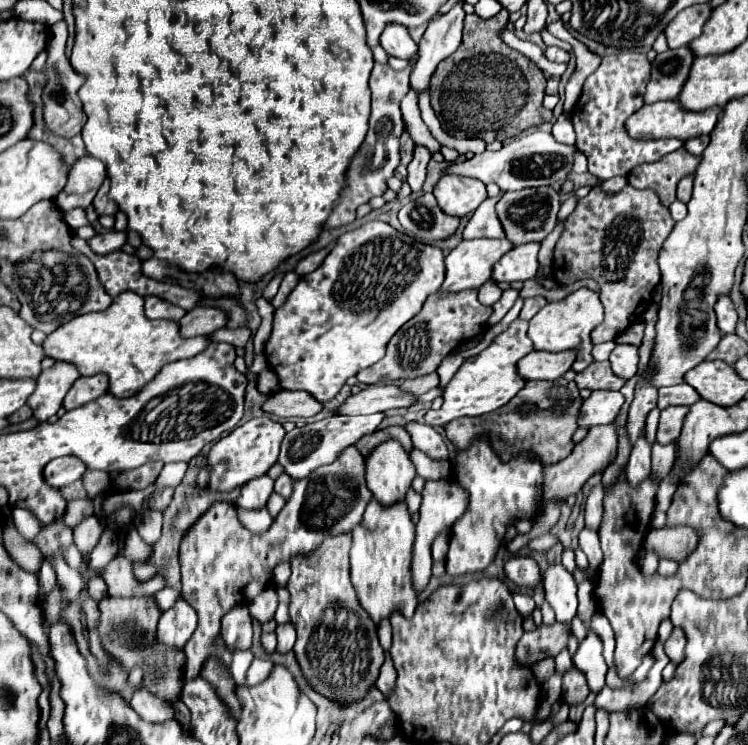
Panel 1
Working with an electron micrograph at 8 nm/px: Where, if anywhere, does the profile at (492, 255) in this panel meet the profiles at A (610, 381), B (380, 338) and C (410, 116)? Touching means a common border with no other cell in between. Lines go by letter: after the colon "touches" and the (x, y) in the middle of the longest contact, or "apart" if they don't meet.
A: apart
B: touches (444, 273)
C: apart

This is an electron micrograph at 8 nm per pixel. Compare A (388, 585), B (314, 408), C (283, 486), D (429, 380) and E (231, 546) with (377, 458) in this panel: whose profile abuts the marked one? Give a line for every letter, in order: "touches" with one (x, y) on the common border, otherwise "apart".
A: touches (386, 505)
B: apart
C: apart
D: apart
E: touches (365, 478)

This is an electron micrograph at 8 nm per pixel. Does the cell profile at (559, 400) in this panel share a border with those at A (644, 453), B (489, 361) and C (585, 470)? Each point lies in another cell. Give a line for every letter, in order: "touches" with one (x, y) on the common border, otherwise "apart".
A: apart
B: touches (488, 412)
C: touches (564, 458)

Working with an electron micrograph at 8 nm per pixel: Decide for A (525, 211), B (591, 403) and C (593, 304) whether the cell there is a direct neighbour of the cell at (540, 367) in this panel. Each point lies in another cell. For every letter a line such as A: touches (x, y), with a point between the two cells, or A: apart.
A: apart
B: apart
C: touches (559, 351)

